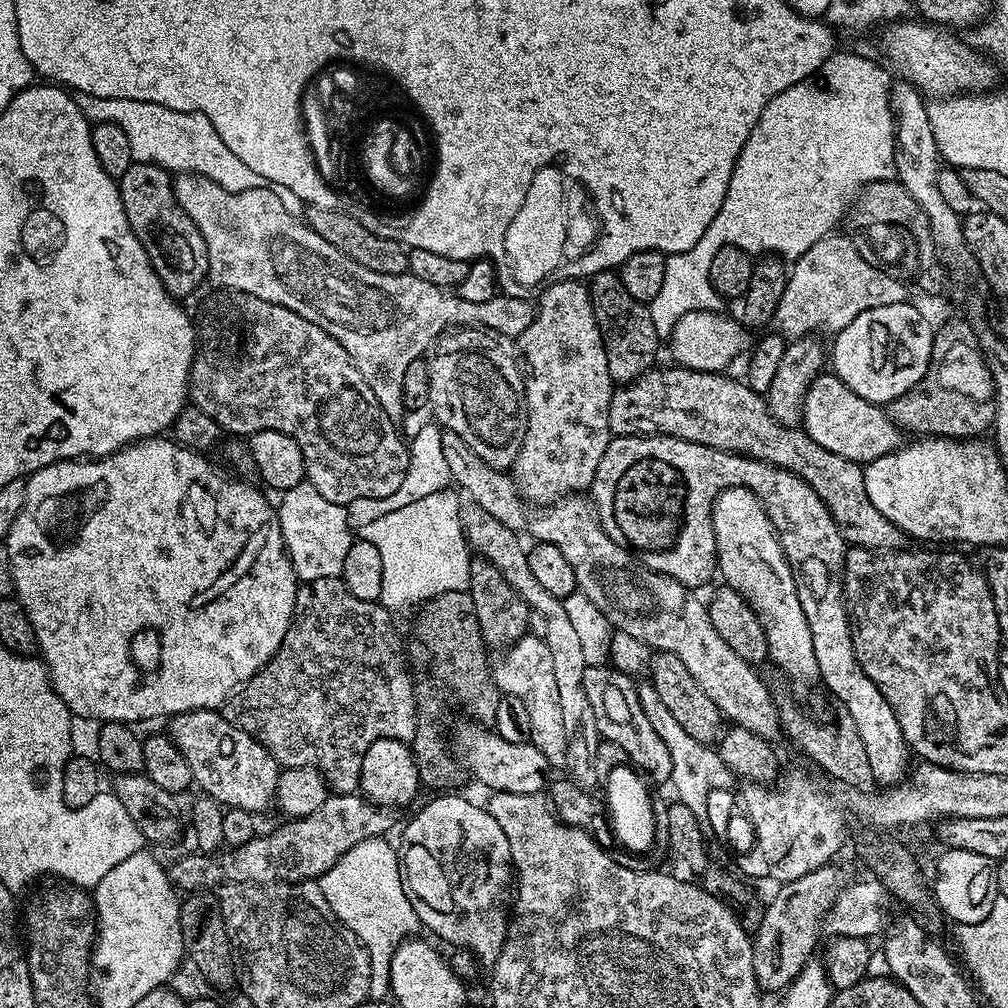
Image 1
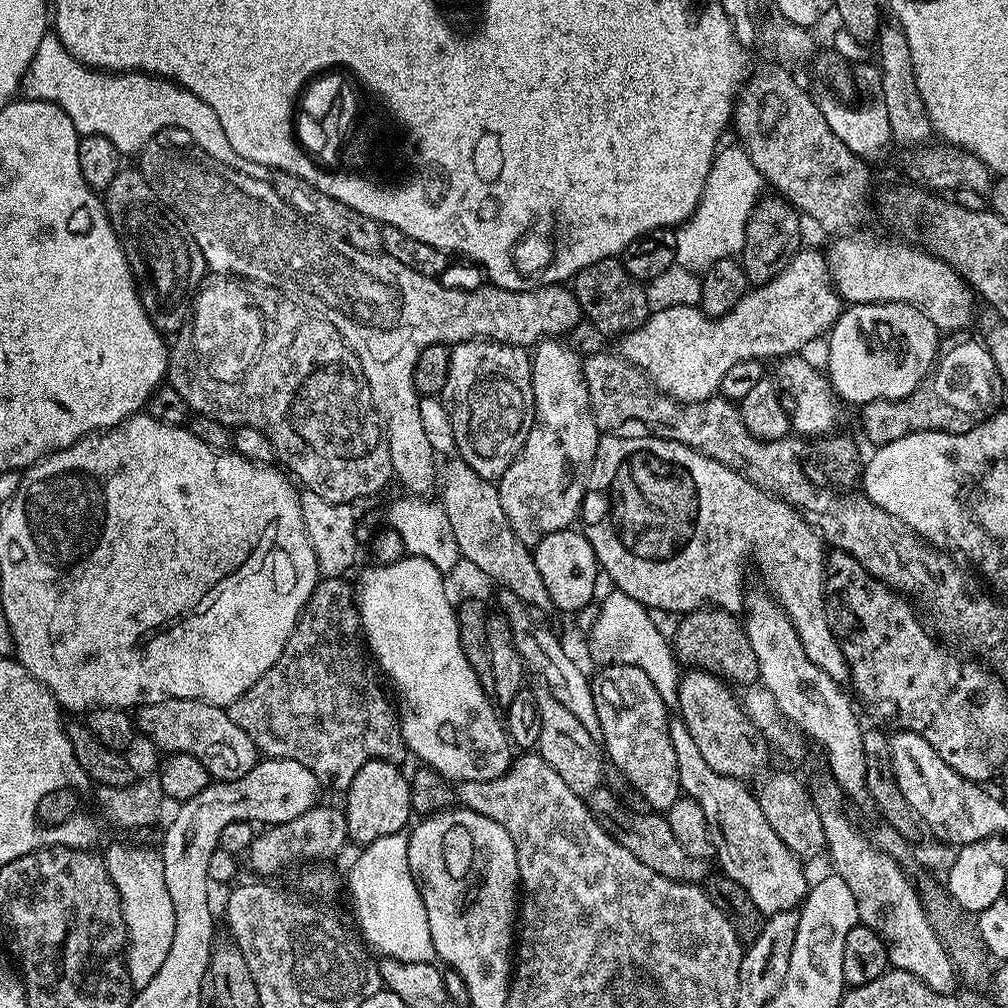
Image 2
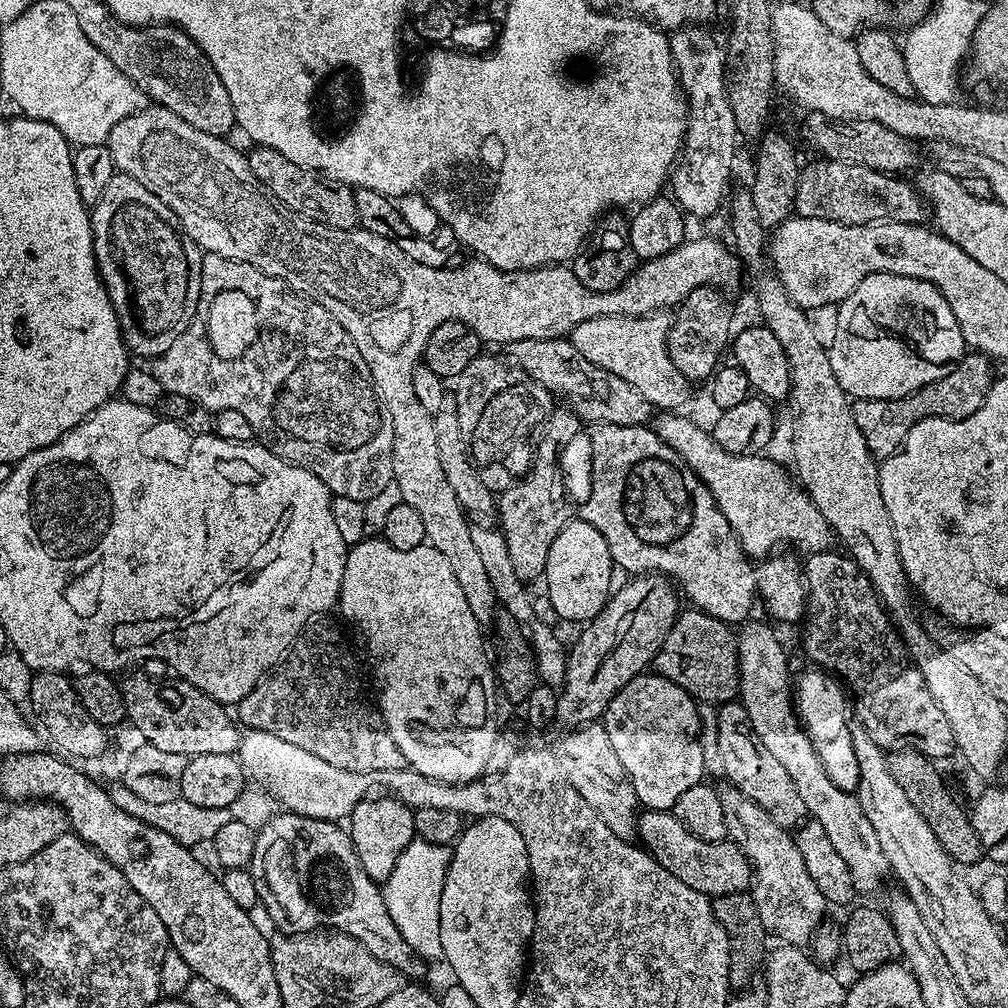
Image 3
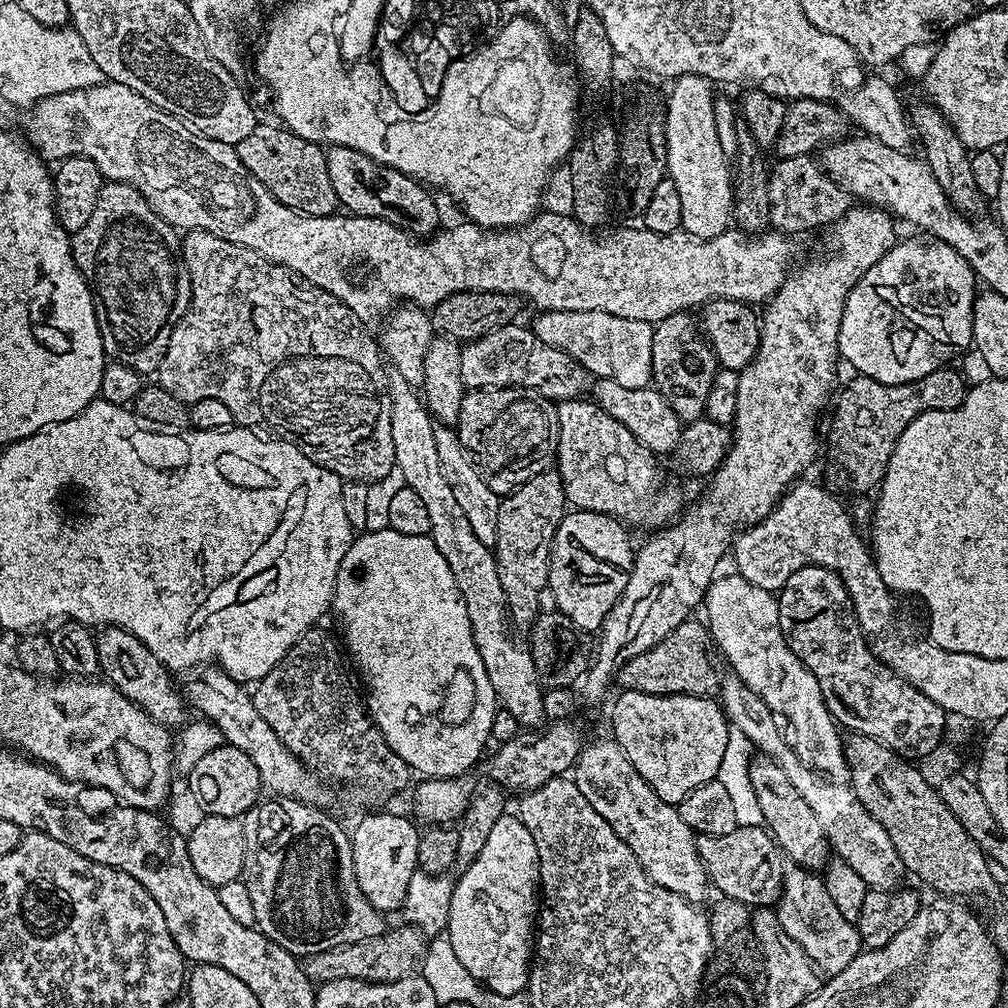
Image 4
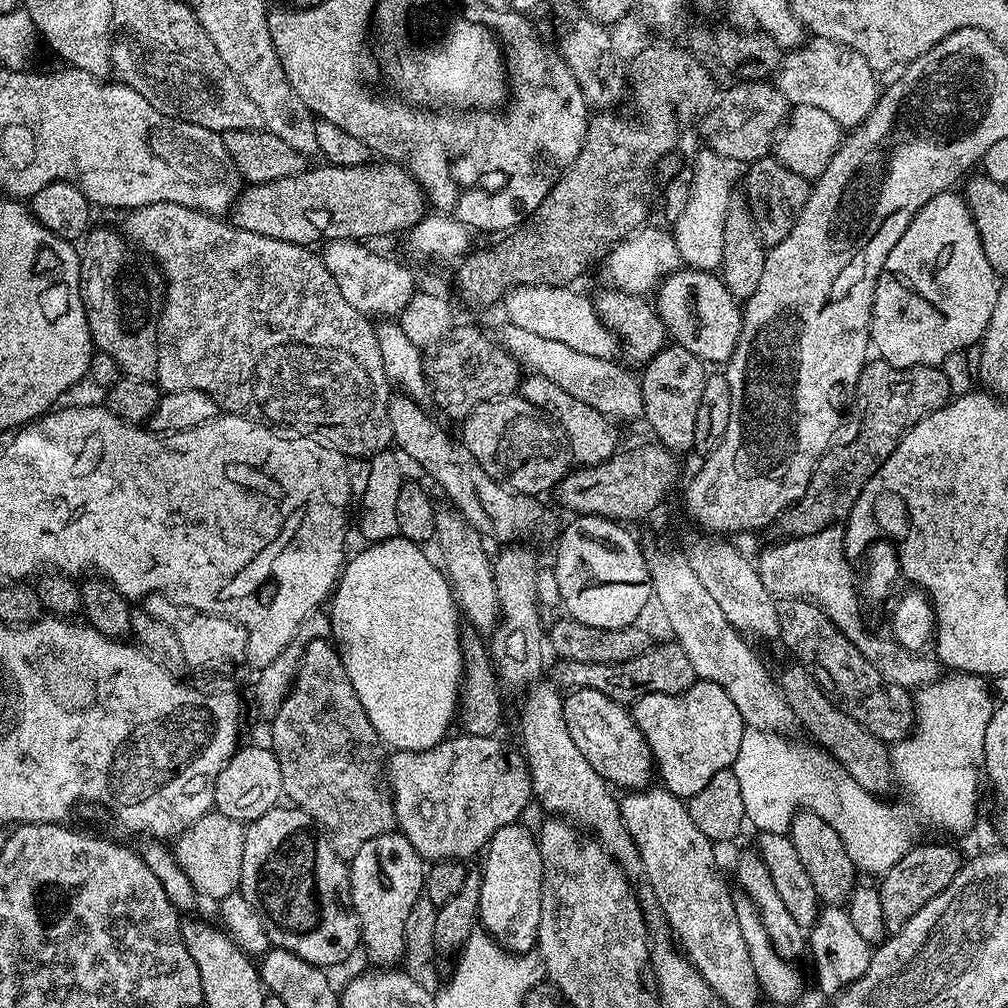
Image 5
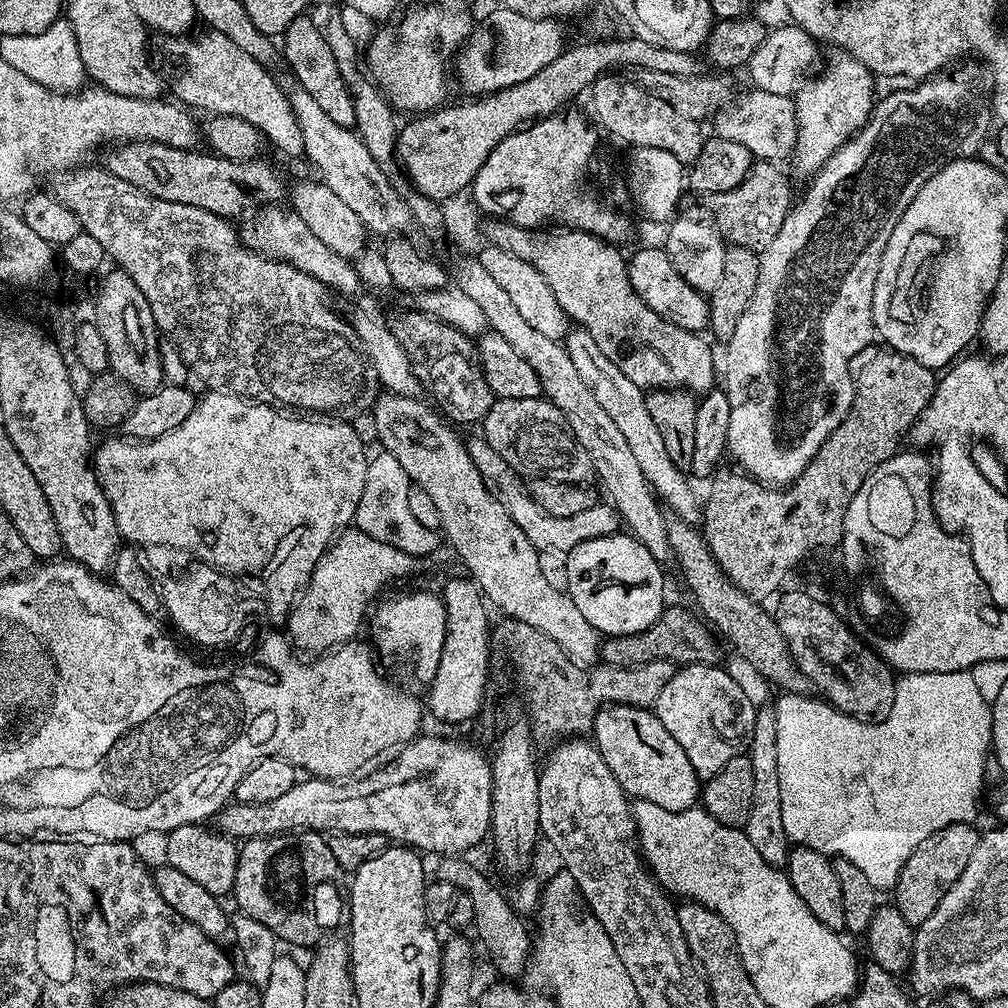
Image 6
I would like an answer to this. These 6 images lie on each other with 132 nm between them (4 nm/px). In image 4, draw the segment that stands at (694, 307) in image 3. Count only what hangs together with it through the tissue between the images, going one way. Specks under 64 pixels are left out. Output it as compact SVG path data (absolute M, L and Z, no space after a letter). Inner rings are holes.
M687 311L675 312L670 318L659 320L652 329L652 384L685 425L704 416L710 382L714 382L718 367L712 348L698 331L697 321L688 316L691 315Z

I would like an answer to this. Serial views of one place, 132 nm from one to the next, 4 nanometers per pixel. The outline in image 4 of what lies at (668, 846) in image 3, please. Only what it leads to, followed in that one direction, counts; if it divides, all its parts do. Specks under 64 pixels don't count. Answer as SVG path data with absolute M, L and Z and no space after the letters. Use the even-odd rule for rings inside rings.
M737 826L730 834L697 835L696 845L711 887L715 891L717 888L720 896L734 898L753 909L772 906L779 901L784 889L786 860L767 827Z

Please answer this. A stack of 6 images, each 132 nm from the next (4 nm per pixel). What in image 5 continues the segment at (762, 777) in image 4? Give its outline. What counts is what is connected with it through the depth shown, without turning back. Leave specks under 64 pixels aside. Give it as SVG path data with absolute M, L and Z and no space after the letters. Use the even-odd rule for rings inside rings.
M801 810L792 819L790 835L794 842L794 850L798 850L798 858L802 858L802 866L806 866L806 874L810 874L810 880L814 882L814 890L820 900L828 906L847 905L848 899L858 887L858 869L856 863L850 858L838 830L830 826L817 814Z

